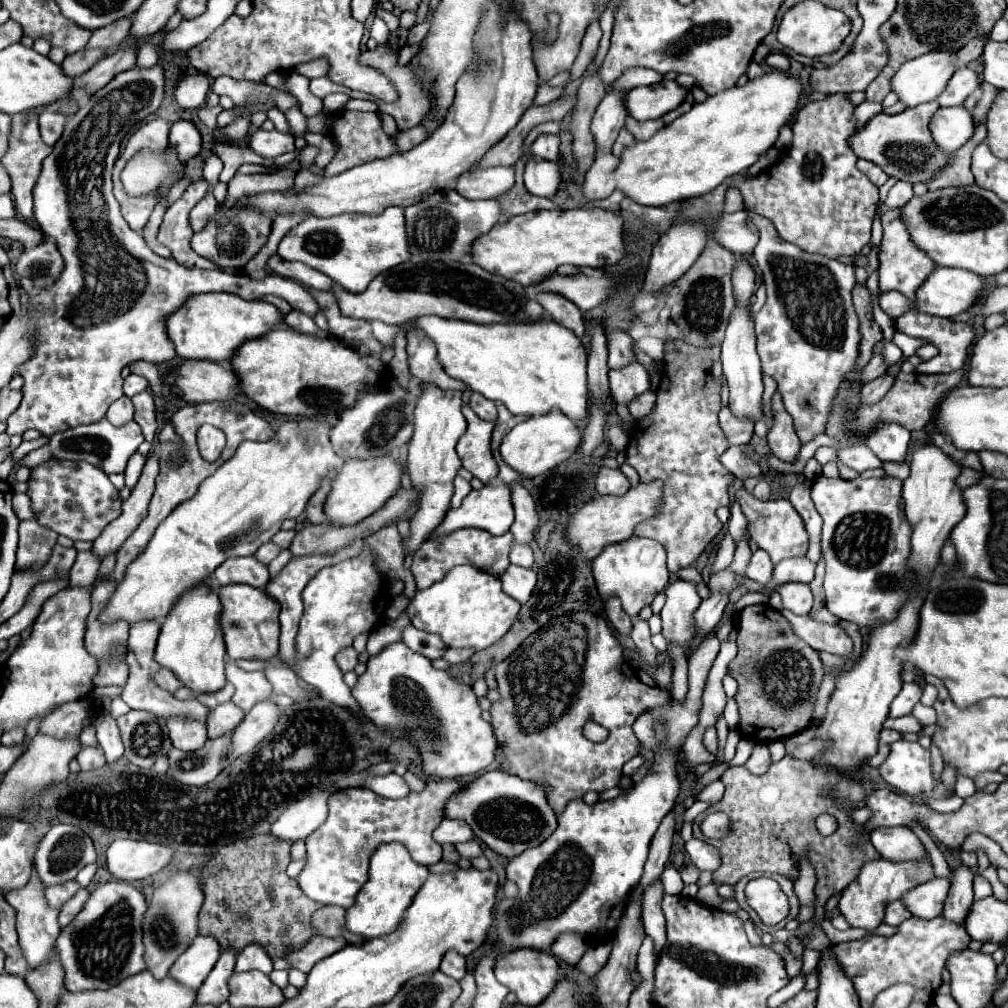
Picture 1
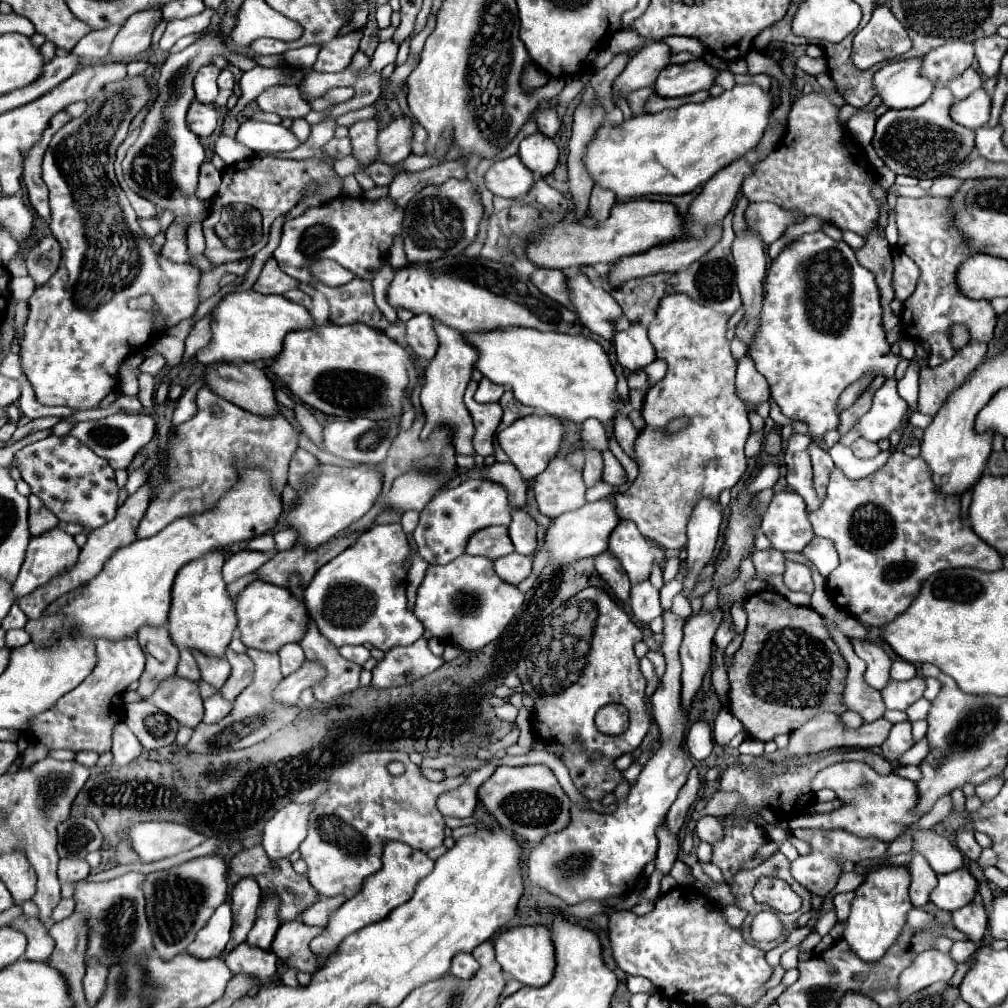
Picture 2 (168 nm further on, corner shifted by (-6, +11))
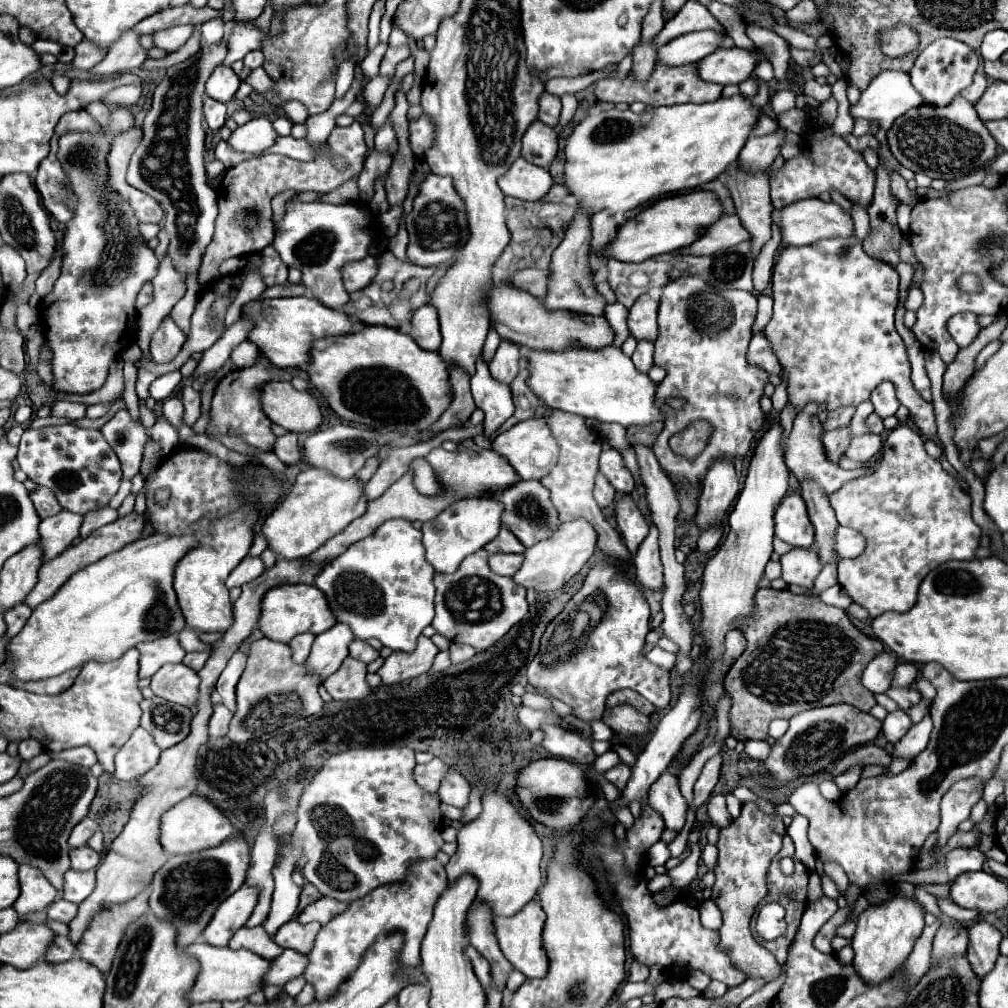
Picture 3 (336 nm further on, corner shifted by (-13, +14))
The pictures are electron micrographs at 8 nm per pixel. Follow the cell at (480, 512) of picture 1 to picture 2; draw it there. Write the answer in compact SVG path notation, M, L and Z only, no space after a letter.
M468 476L460 486L440 492L420 512L420 522L414 530L418 554L428 564L448 564L464 552L472 532L486 526L508 526L512 520L508 492L484 478Z

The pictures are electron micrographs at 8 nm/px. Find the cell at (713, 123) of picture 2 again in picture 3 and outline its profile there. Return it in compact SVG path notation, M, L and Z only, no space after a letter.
M735 95L729 99L717 99L711 103L685 103L671 107L649 107L643 113L633 111L597 111L589 113L569 135L565 145L565 187L577 199L577 209L595 215L599 211L627 213L637 207L655 203L659 197L669 193L679 193L687 189L697 189L703 183L717 179L727 171L739 157L751 129L755 127L759 109L751 105L745 95Z

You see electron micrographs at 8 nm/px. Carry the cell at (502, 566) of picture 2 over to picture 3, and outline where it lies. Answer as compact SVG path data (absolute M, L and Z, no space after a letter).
M503 553L489 555L489 567L497 575L511 577L519 569L521 563L523 563L523 557L521 555L503 555Z

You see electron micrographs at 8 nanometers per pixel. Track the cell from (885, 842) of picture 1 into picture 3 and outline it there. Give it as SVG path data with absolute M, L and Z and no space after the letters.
M953 849L951 853L947 853L947 869L949 869L949 879L957 879L961 873L967 871L981 871L983 863L985 863L985 855L977 849Z

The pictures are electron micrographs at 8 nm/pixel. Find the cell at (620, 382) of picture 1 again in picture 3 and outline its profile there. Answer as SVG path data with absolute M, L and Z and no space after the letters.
M643 293L629 309L627 325L629 325L629 331L637 337L637 341L657 339L657 307L659 307L659 301Z

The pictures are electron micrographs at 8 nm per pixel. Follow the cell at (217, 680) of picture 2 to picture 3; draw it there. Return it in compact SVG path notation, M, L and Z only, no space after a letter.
M185 627L185 629L177 635L177 639L179 639L179 643L181 643L181 647L183 647L185 651L209 651L209 649L211 649L207 643L203 643L203 641L197 637L197 633L195 633L193 629L189 629L189 627Z

